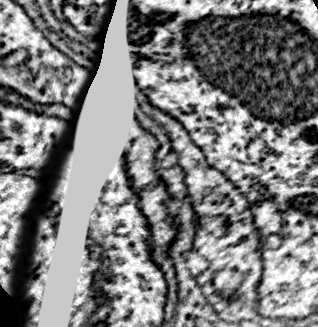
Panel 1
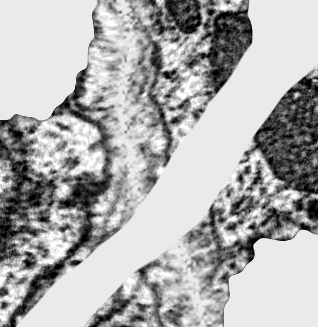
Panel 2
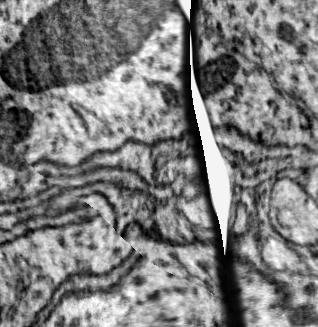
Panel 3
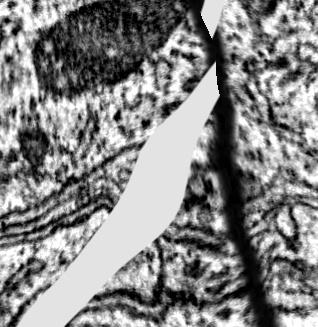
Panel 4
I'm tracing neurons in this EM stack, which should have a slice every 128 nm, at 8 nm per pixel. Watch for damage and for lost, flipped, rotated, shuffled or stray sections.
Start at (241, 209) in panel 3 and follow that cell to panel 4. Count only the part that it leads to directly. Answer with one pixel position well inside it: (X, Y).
(317, 245)

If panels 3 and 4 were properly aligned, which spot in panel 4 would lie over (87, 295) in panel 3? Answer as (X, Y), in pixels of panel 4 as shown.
(117, 287)

